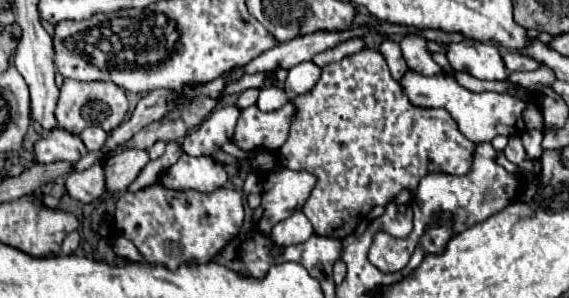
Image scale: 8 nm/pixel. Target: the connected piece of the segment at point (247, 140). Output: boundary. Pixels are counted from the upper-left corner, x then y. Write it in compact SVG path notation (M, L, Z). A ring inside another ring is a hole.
M291 102L273 112L261 112L255 104L241 108L241 116L231 142L243 150L279 150L287 140L291 114L295 114L295 106L291 106Z

